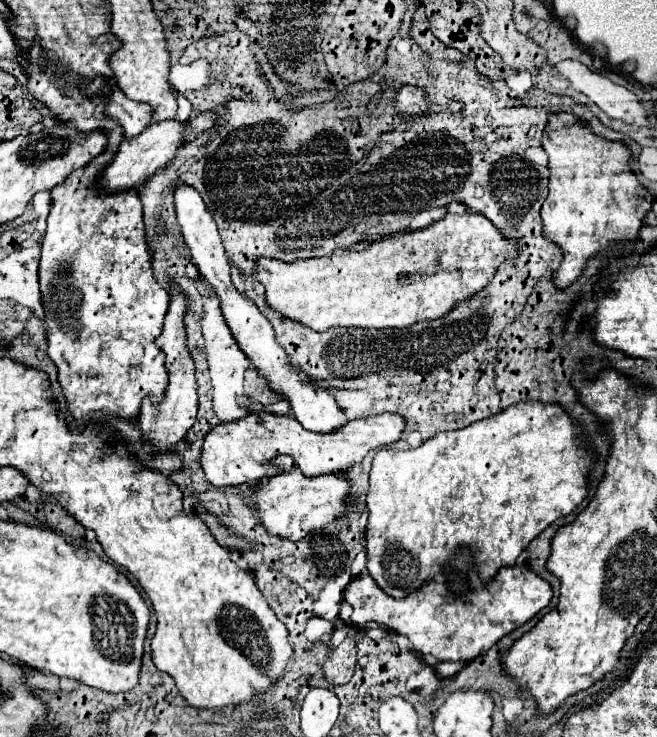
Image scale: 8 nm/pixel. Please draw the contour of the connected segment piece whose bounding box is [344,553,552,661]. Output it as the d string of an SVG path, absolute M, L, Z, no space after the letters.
M459 553L440 577L404 599L384 595L370 575L352 579L344 591L344 599L354 609L350 619L356 625L378 621L406 635L424 657L434 657L436 661L472 661L496 645L504 635L530 621L552 599L550 583L526 567L502 567L490 585L478 589L468 587L466 572L470 569L477 572L472 557Z

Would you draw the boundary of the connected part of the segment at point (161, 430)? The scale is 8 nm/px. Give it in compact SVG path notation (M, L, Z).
M180 289L174 291L166 319L164 319L164 331L156 339L156 345L160 351L166 355L166 371L170 375L170 383L166 389L166 397L160 405L152 405L150 401L144 401L140 415L138 415L138 425L142 429L142 437L160 453L168 453L168 447L176 447L188 429L194 425L196 411L198 411L198 397L196 397L196 379L194 379L194 363L188 353L188 347L184 343L186 333L184 333L184 311L186 311L186 301L184 293Z

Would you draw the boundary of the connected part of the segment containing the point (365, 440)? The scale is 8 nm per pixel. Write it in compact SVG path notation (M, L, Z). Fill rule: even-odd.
M254 411L250 415L246 415L244 419L236 419L230 423L220 423L216 425L212 431L206 433L204 437L204 445L202 445L202 457L200 457L200 465L202 471L206 475L206 479L216 485L216 487L226 487L226 485L254 485L256 481L260 481L260 477L268 477L268 473L276 473L276 469L272 465L268 465L270 459L274 459L276 455L290 455L294 465L304 473L304 477L318 477L318 475L326 475L326 473L344 473L346 469L350 469L352 465L360 463L368 451L372 449L380 449L386 447L394 441L398 441L402 437L402 431L406 429L406 421L402 415L396 413L384 413L384 415L376 415L376 417L368 417L368 419L358 419L358 421L350 421L344 429L340 429L340 433L312 433L308 429L304 429L294 417L290 415L272 415L266 411Z

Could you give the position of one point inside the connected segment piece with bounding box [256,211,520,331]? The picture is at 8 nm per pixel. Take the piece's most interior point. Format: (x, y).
(396, 282)

